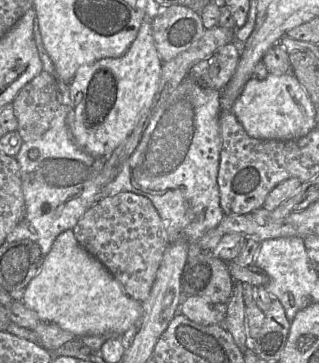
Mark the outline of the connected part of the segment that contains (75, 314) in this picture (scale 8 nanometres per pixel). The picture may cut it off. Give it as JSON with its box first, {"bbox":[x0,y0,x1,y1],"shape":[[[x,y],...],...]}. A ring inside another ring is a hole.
{"bbox":[21,230,142,338],"shape":[[[72,230],[57,236],[39,273],[24,289],[21,302],[36,312],[42,323],[56,324],[77,338],[86,335],[122,337],[136,327],[142,313],[142,303],[124,292],[104,265],[79,245]]]}

